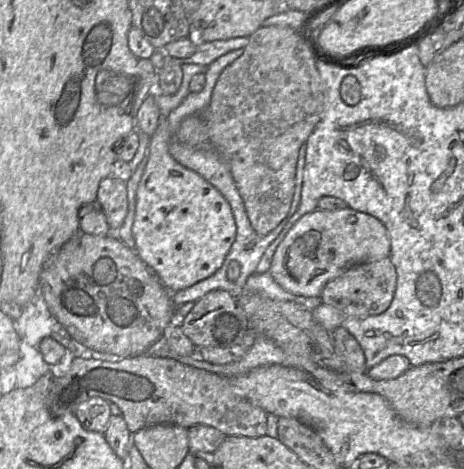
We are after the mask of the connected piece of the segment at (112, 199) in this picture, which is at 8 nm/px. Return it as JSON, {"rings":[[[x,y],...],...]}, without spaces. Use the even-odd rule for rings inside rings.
{"rings":[[[109,175],[99,183],[96,200],[101,204],[111,230],[117,230],[128,211],[126,182]]]}

